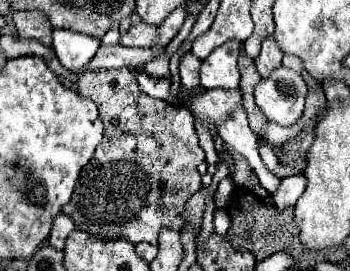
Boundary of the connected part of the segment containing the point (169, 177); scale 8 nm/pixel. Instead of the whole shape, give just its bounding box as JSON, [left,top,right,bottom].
[63,68,205,244]

